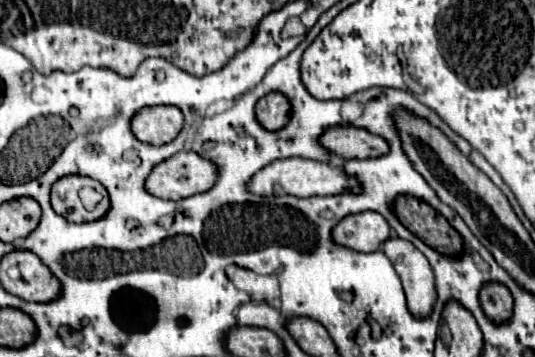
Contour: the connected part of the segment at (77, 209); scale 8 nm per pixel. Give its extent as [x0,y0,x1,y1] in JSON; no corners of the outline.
[52,174,110,222]

